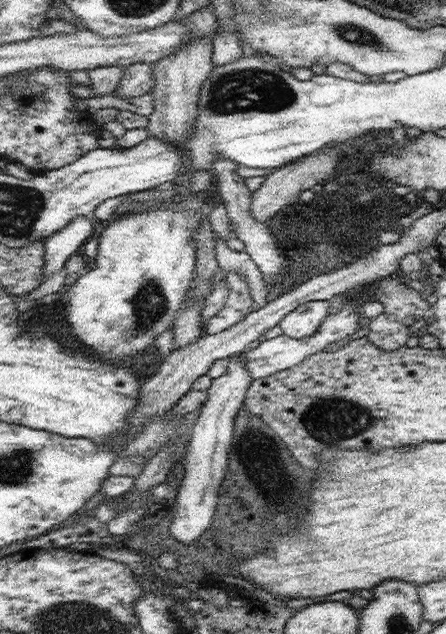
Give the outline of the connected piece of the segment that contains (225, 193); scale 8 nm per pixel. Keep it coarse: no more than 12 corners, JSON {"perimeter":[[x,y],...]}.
{"perimeter":[[217,158],[221,199],[235,237],[255,261],[267,287],[286,274],[269,223],[250,213],[252,192],[238,163]]}

